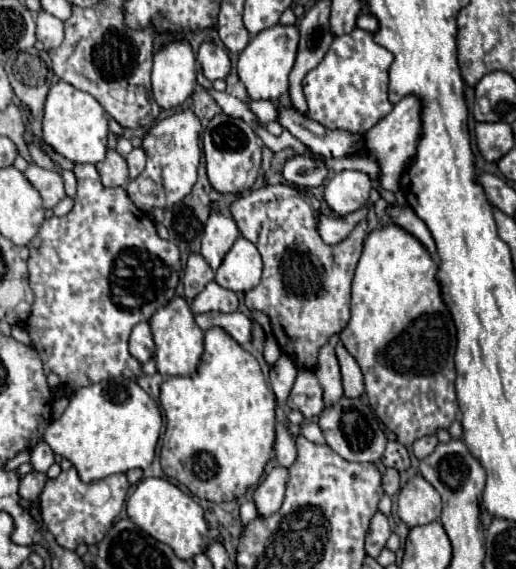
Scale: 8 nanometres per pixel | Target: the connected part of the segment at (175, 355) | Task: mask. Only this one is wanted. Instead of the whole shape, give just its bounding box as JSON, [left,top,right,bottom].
[149,297,203,377]

